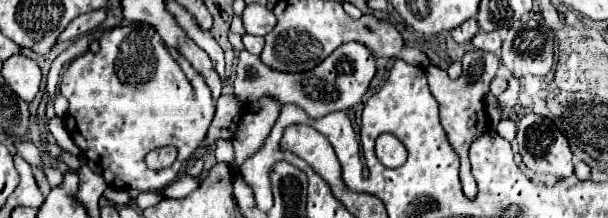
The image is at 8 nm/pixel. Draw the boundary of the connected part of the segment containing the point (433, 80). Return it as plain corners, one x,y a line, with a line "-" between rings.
471,49
463,55
463,75
457,81
451,81
443,69
429,65
429,87
431,87
431,93
435,95
435,99
439,101
441,125
447,133
447,139
449,139
451,147
455,149
455,153
459,155
461,185
463,185
463,193
467,197
473,197
477,193
477,185
475,185
475,179
473,179
471,167
469,167
467,149
469,149
471,139
475,135
479,135
481,131
485,131
485,127
487,127
483,95
489,91
489,83
495,77
497,67
499,67
499,57
493,53
487,53
487,51
481,51
481,49

